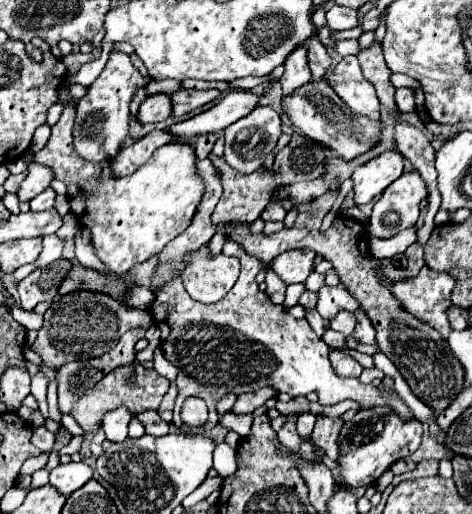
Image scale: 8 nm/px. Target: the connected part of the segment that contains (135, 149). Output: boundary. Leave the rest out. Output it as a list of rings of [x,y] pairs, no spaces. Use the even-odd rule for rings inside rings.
[[[153,130],[153,132],[149,132],[145,138],[137,140],[129,148],[119,150],[119,154],[111,160],[113,176],[127,176],[127,174],[135,172],[139,166],[143,166],[147,162],[147,158],[151,158],[151,154],[159,146],[169,144],[173,140],[177,140],[177,138],[173,134],[169,134],[167,130]]]

